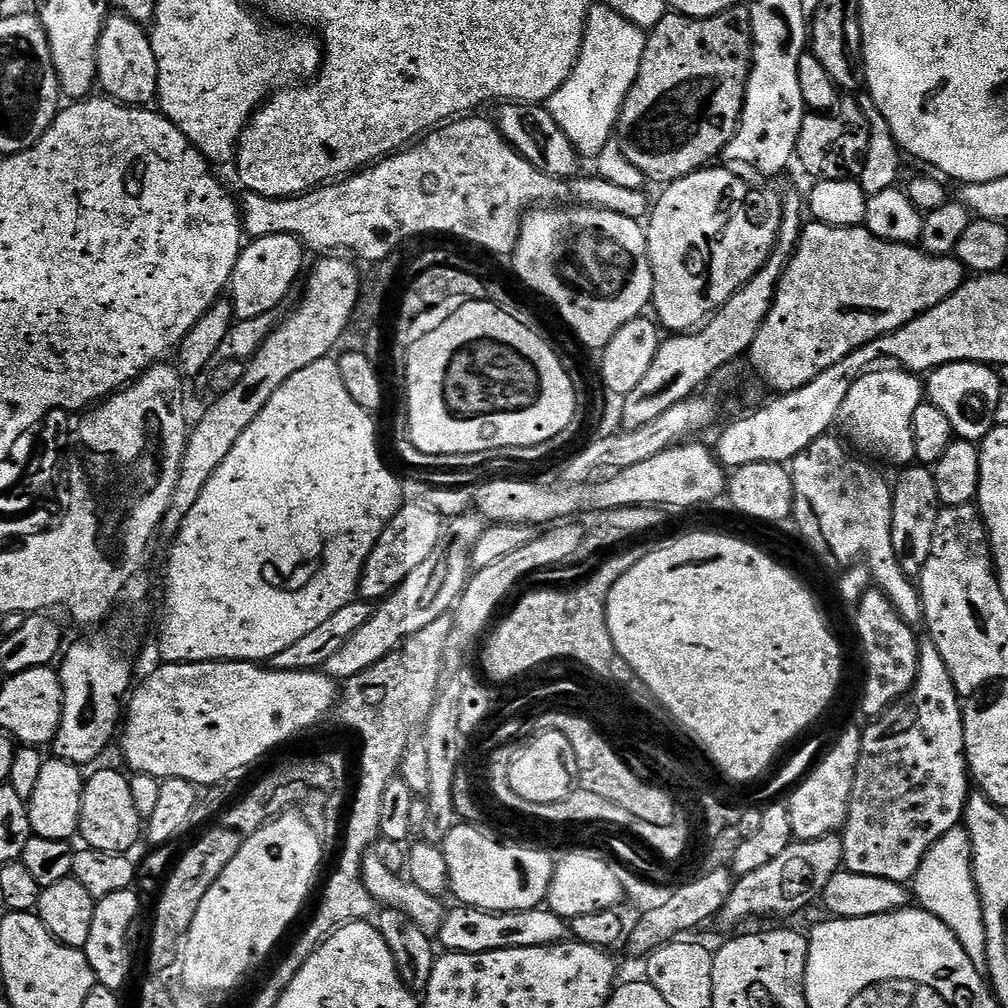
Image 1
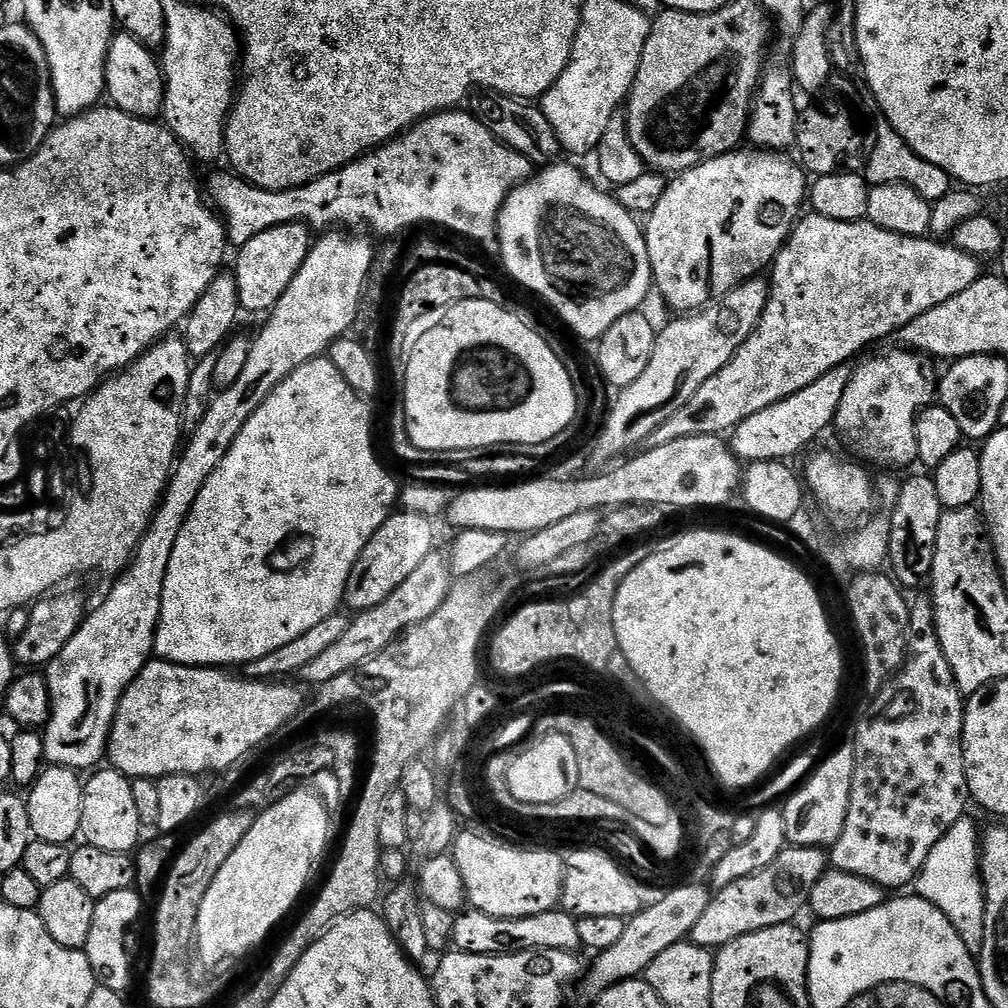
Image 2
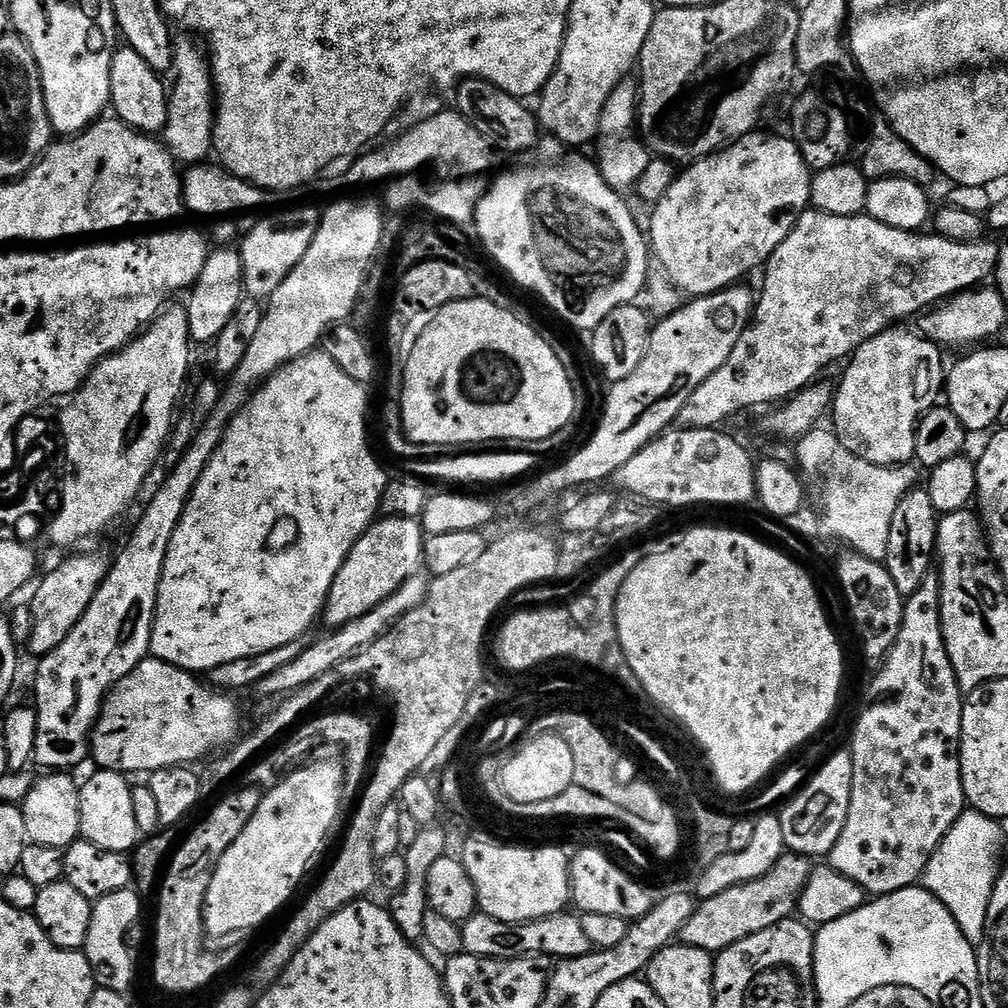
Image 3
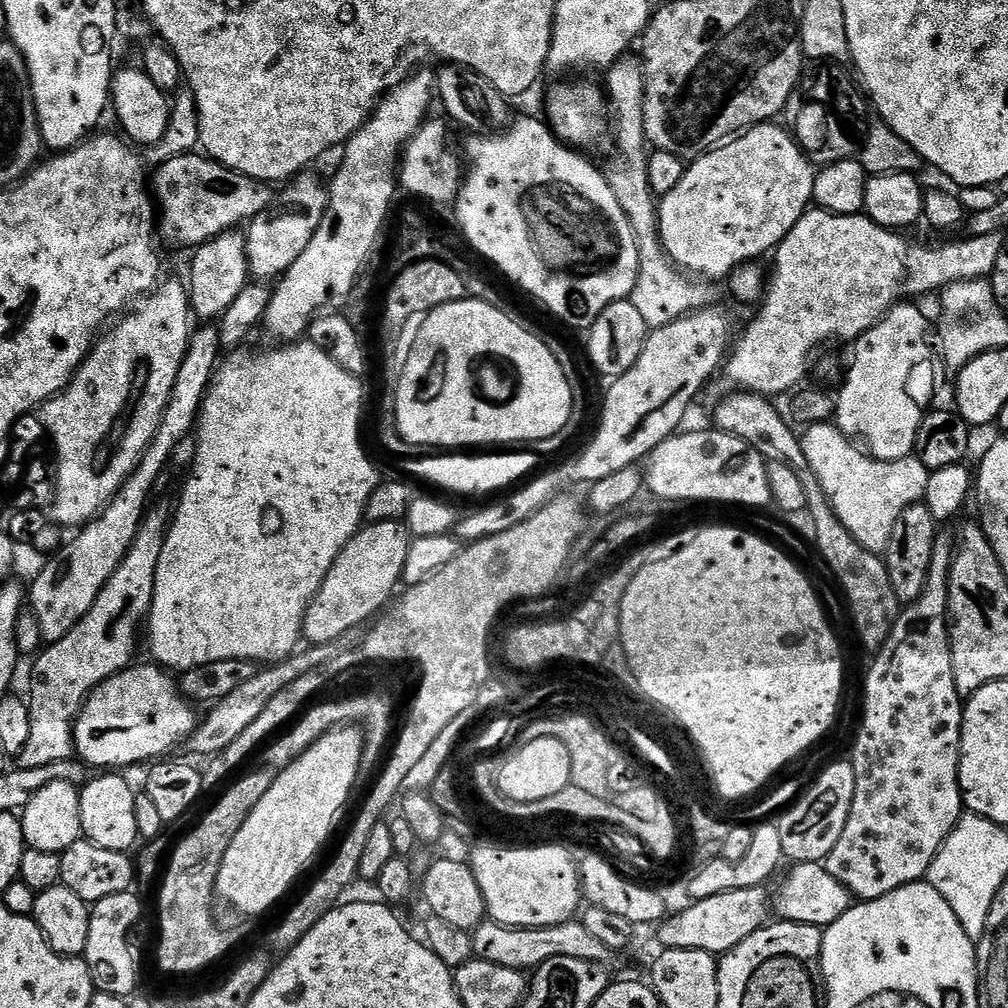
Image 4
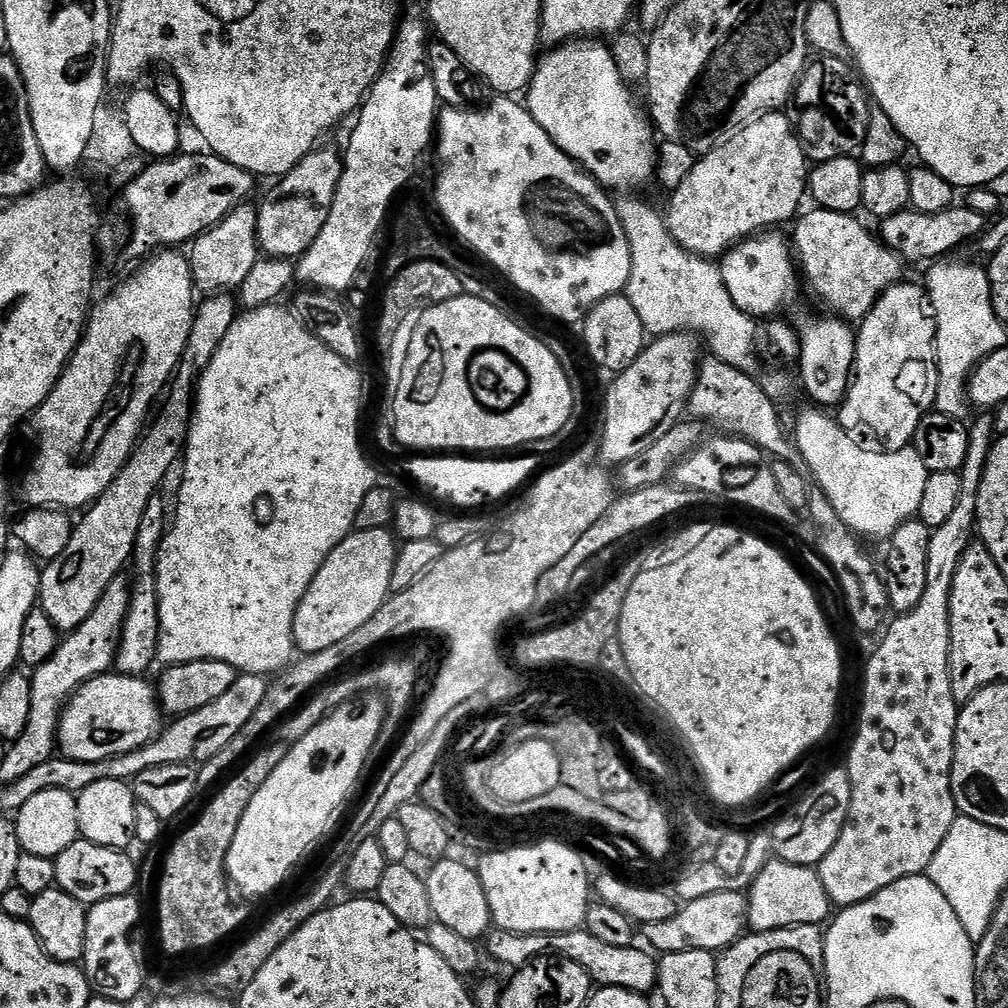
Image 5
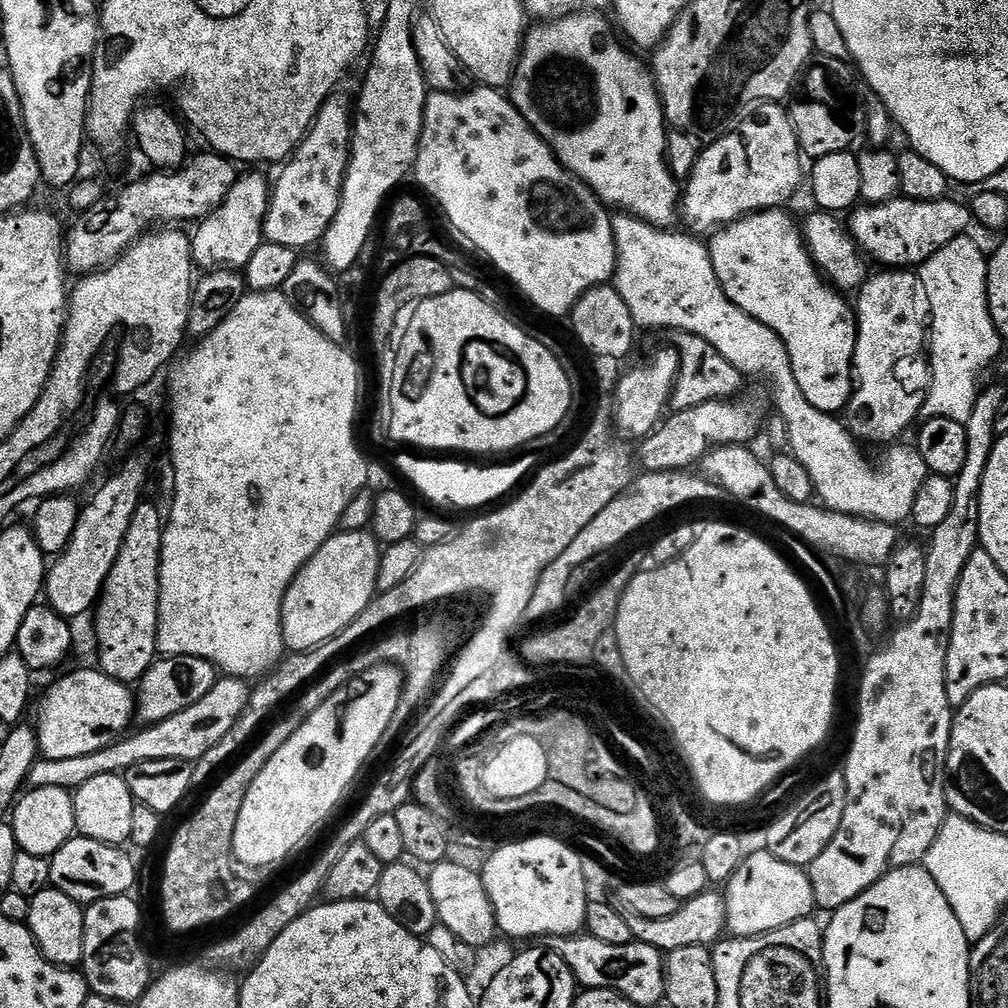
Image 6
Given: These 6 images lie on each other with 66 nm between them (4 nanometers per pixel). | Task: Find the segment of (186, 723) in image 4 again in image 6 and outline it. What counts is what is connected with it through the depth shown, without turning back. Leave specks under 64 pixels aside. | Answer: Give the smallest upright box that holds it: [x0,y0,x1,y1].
[36,668,134,759]

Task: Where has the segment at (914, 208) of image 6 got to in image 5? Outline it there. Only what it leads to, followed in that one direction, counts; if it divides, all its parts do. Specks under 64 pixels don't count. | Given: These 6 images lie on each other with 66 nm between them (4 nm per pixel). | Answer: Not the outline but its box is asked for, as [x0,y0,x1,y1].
[878,206,986,265]

